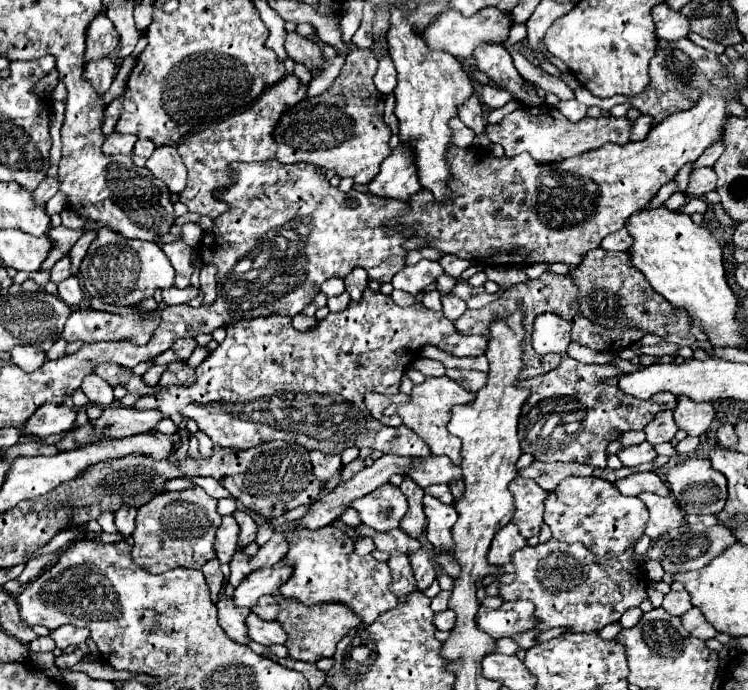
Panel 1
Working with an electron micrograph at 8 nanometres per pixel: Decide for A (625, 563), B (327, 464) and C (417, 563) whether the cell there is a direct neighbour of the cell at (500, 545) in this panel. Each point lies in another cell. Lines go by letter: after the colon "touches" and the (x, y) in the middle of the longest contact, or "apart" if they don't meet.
A: touches (515, 551)
B: apart
C: apart

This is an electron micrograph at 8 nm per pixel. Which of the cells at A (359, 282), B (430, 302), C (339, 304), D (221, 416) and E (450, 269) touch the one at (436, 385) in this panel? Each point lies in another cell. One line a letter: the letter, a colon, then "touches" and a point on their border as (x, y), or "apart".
A: apart
B: apart
C: apart
D: touches (418, 435)
E: apart

